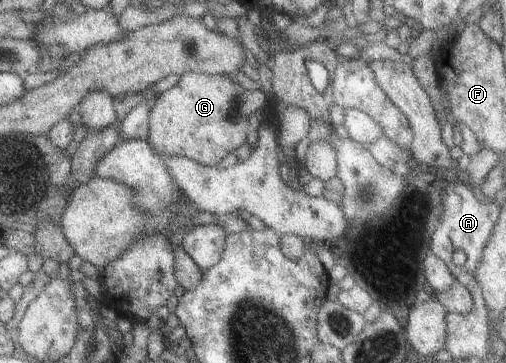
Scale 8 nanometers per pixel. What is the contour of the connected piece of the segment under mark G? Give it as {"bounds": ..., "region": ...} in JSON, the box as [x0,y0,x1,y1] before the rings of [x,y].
{"bounds":[147,71,269,166],"region":[[[186,71],[177,85],[157,95],[148,120],[147,141],[152,149],[217,166],[228,154],[252,140],[249,117],[263,109],[269,97],[260,90],[243,89],[233,76]]]}

